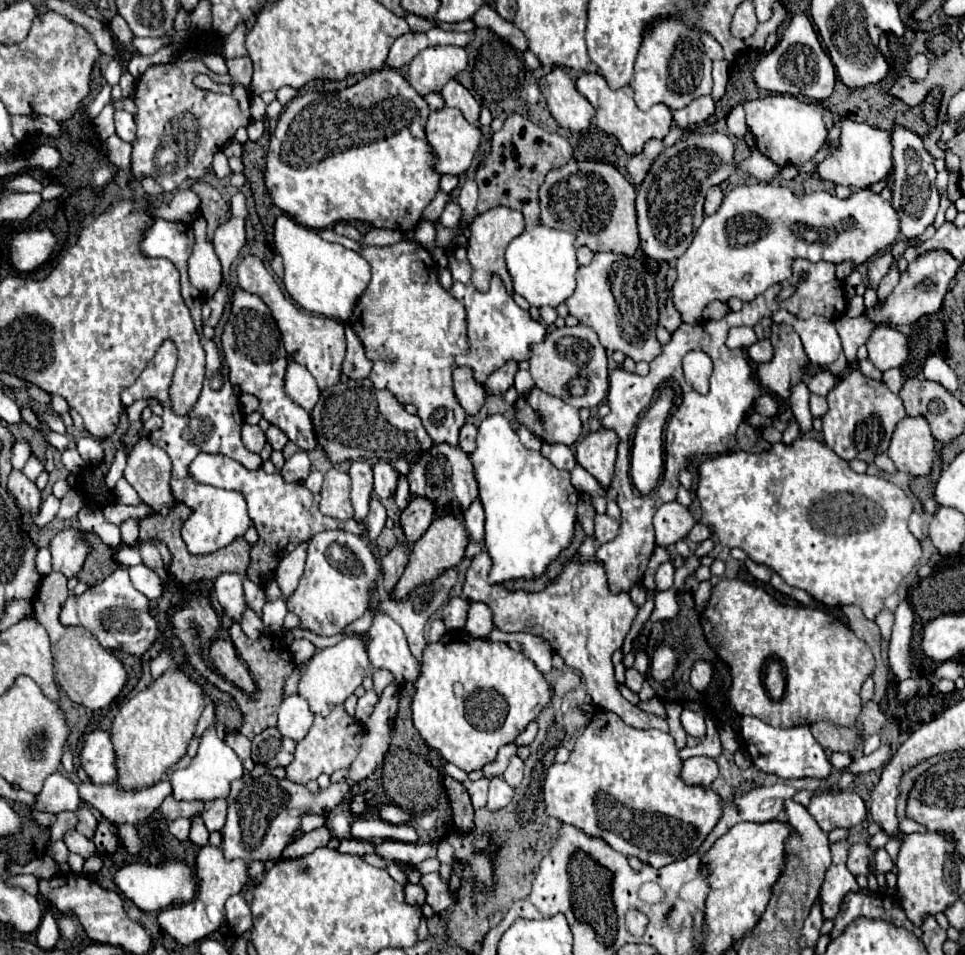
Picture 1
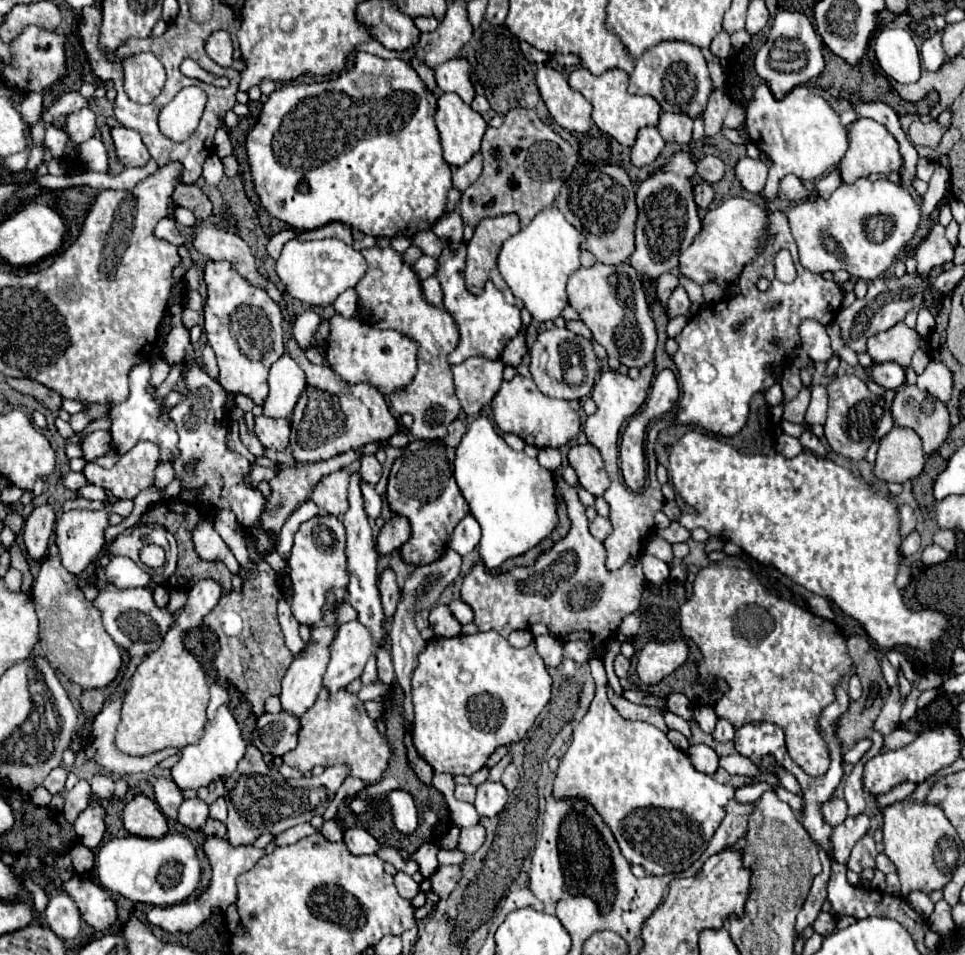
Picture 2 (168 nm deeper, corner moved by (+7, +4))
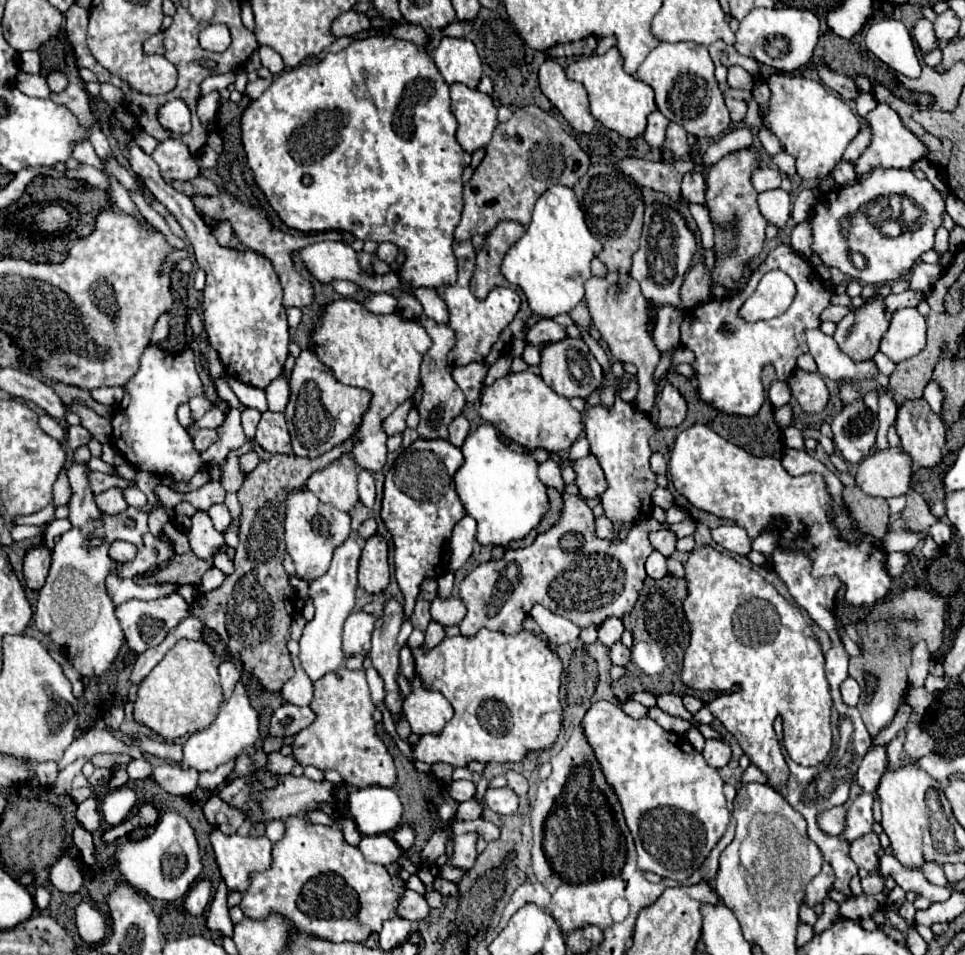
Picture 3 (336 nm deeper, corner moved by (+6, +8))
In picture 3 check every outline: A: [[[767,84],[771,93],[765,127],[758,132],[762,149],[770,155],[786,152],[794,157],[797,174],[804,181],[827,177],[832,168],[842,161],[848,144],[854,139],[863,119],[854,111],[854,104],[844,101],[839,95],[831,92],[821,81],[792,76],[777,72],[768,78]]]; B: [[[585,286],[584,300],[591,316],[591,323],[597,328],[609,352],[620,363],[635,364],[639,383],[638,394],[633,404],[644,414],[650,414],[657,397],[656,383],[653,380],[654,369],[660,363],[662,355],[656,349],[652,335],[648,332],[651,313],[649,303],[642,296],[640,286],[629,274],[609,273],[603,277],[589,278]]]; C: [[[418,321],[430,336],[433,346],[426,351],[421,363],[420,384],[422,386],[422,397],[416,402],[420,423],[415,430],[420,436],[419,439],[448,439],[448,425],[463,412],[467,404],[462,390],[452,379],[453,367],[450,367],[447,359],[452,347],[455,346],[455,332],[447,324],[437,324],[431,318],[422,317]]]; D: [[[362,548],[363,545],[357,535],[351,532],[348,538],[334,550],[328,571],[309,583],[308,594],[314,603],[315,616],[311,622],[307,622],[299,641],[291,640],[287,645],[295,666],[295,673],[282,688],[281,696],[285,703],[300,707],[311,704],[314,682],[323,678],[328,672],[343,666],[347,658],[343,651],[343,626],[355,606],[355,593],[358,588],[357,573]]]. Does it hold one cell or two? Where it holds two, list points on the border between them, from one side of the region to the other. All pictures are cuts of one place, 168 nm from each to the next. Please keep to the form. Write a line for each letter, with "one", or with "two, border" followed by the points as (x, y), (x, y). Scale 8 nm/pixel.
A: two, border (765, 127), (781, 141), (785, 150)
B: one
C: one
D: two, border (299, 641), (298, 659), (301, 668), (313, 682)

